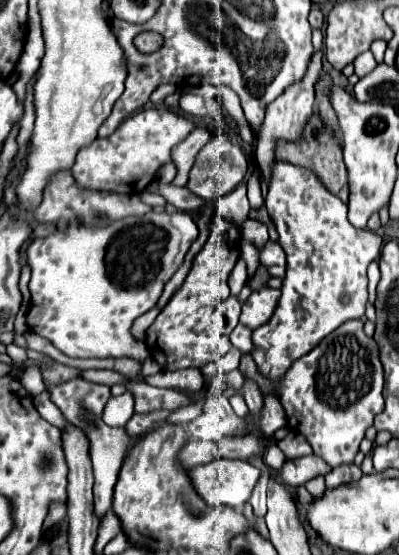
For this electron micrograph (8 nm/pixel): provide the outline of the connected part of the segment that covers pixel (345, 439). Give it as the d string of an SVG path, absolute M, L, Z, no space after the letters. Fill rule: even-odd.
M361 320L345 322L327 338L323 338L323 342L319 342L315 350L293 362L287 374L277 384L259 373L250 354L241 356L239 370L257 383L259 392L273 394L281 400L287 414L287 422L295 422L293 426L309 440L313 452L321 456L329 466L353 462L355 454L359 452L361 440L365 438L367 426L371 426L373 416L383 410L383 366L379 362L379 348L373 338L365 336Z

